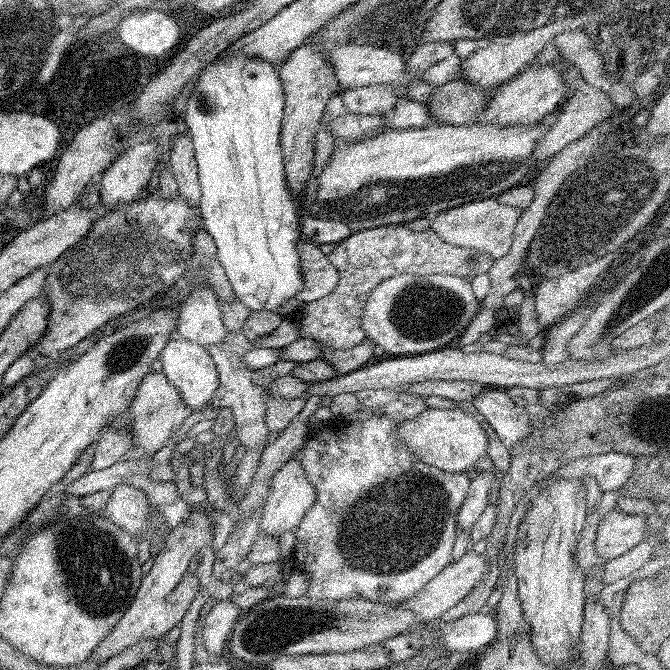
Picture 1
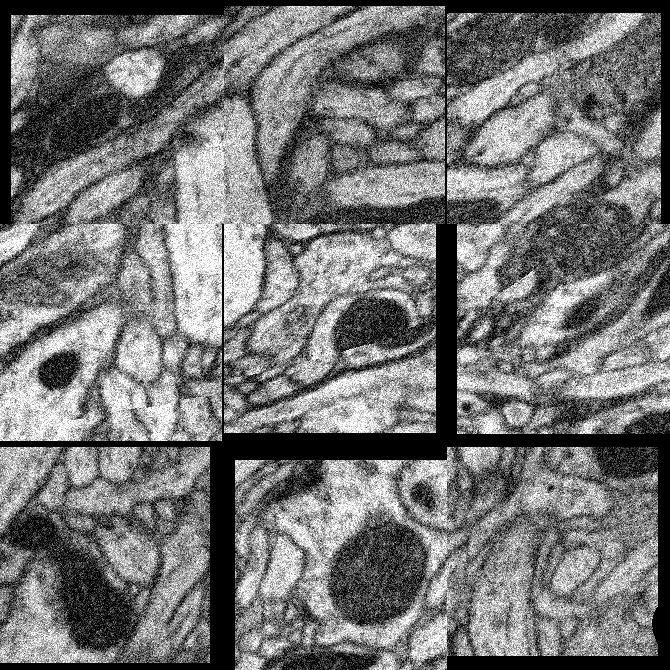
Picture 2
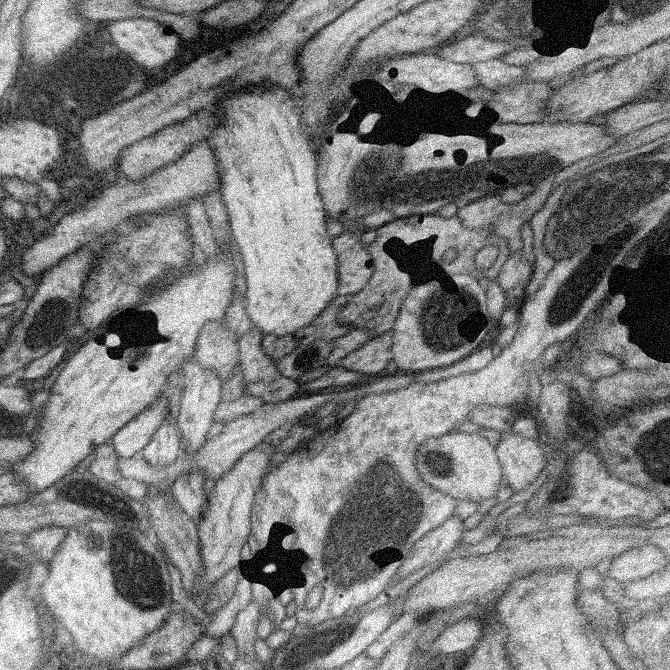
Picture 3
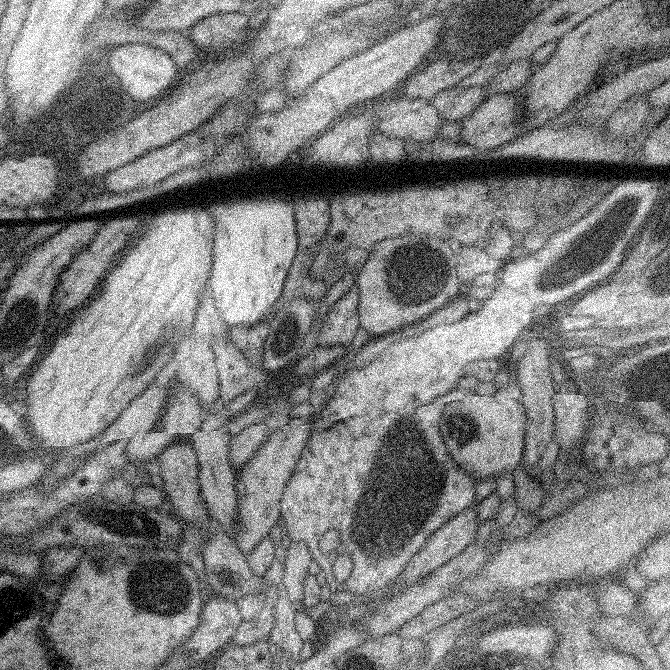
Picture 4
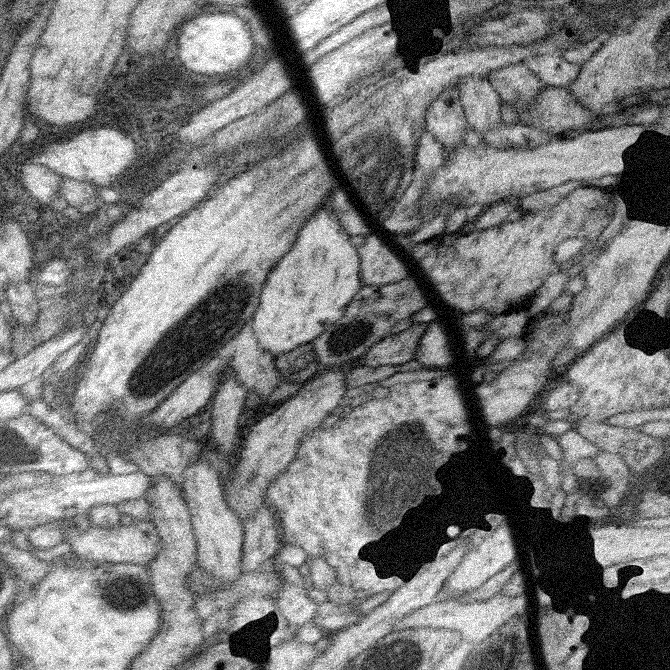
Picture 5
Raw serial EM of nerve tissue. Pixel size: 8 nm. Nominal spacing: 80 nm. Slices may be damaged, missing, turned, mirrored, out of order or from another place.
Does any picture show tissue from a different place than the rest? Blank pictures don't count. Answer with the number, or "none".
none

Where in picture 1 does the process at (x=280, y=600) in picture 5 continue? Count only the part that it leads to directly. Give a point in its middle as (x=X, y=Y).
(x=289, y=497)

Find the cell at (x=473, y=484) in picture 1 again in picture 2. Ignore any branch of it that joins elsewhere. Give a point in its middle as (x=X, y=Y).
(x=441, y=590)

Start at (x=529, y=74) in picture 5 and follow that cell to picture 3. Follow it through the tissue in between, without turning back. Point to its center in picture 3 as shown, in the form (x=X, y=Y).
(x=494, y=74)

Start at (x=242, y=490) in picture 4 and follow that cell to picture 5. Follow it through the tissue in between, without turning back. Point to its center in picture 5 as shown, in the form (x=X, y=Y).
(x=273, y=443)

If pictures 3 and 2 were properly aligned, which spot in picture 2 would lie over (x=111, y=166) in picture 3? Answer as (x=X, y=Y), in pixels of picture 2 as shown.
(x=66, y=205)

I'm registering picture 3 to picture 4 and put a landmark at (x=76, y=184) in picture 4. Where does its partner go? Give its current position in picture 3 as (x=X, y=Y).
(x=97, y=164)

